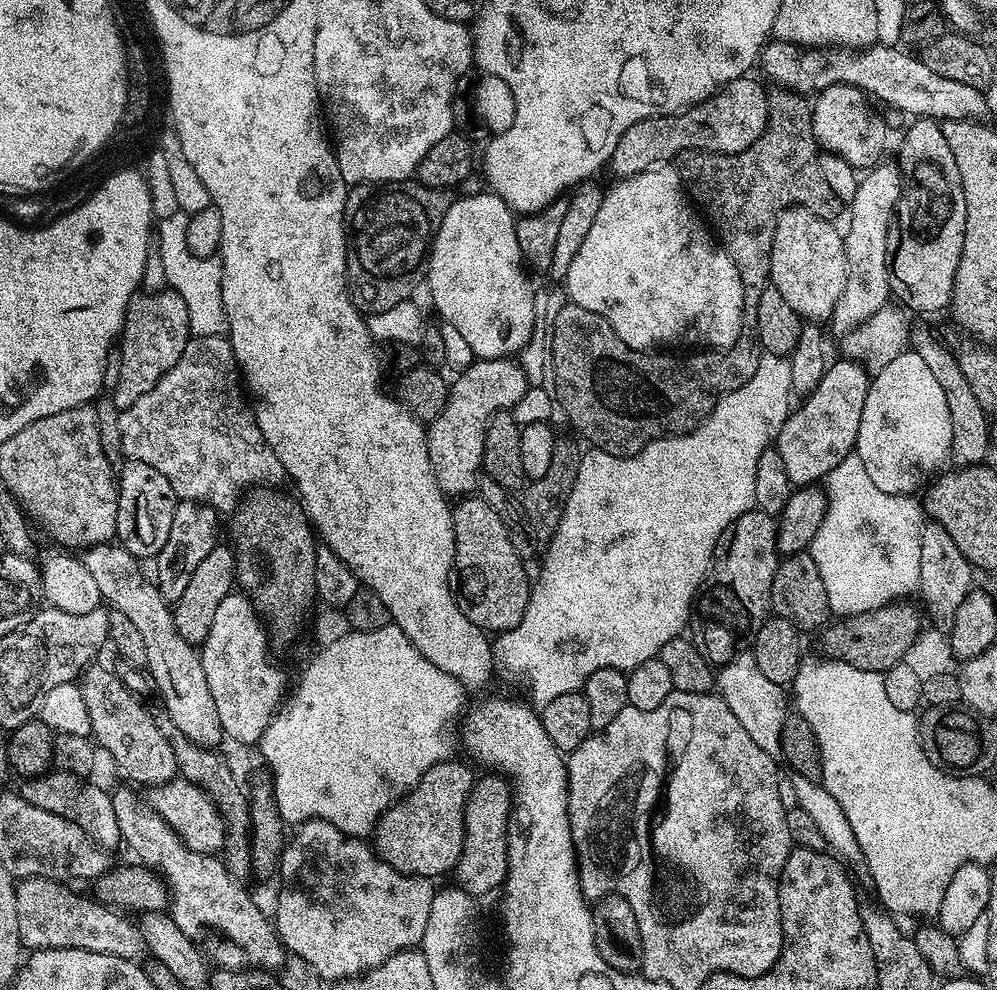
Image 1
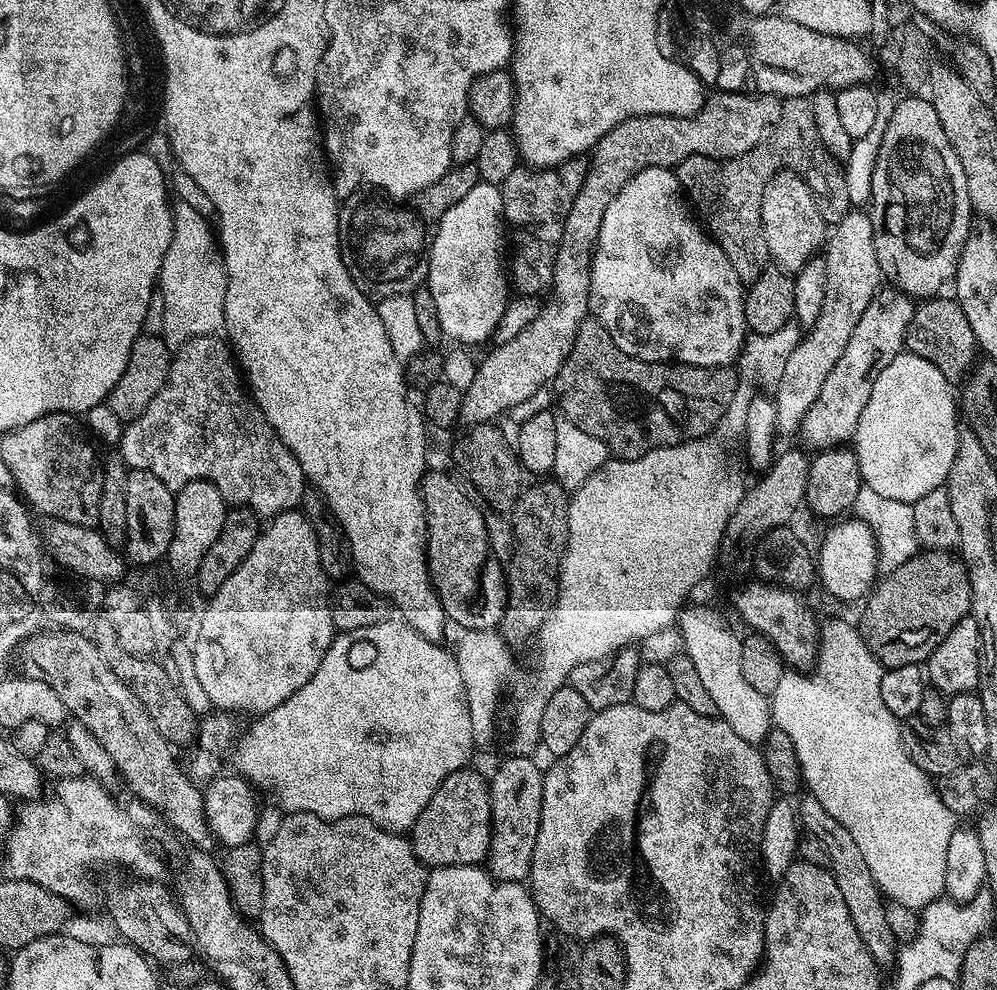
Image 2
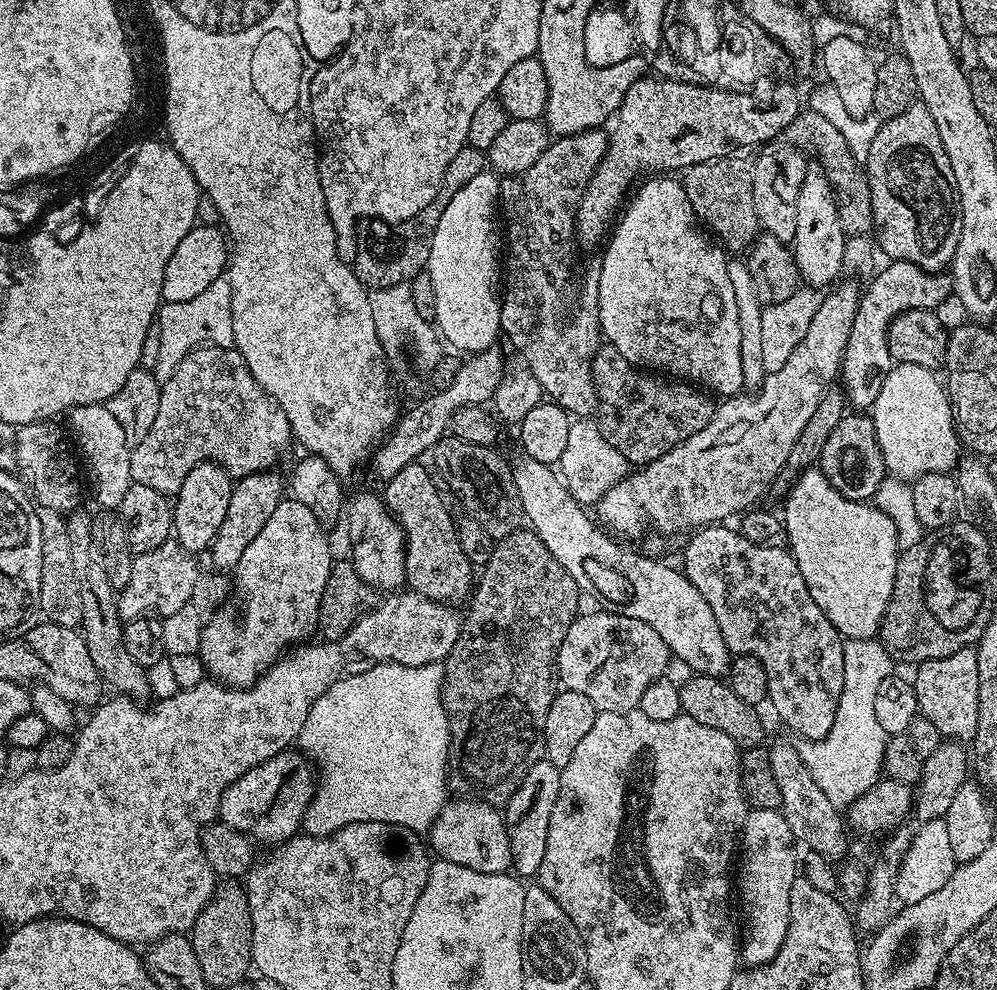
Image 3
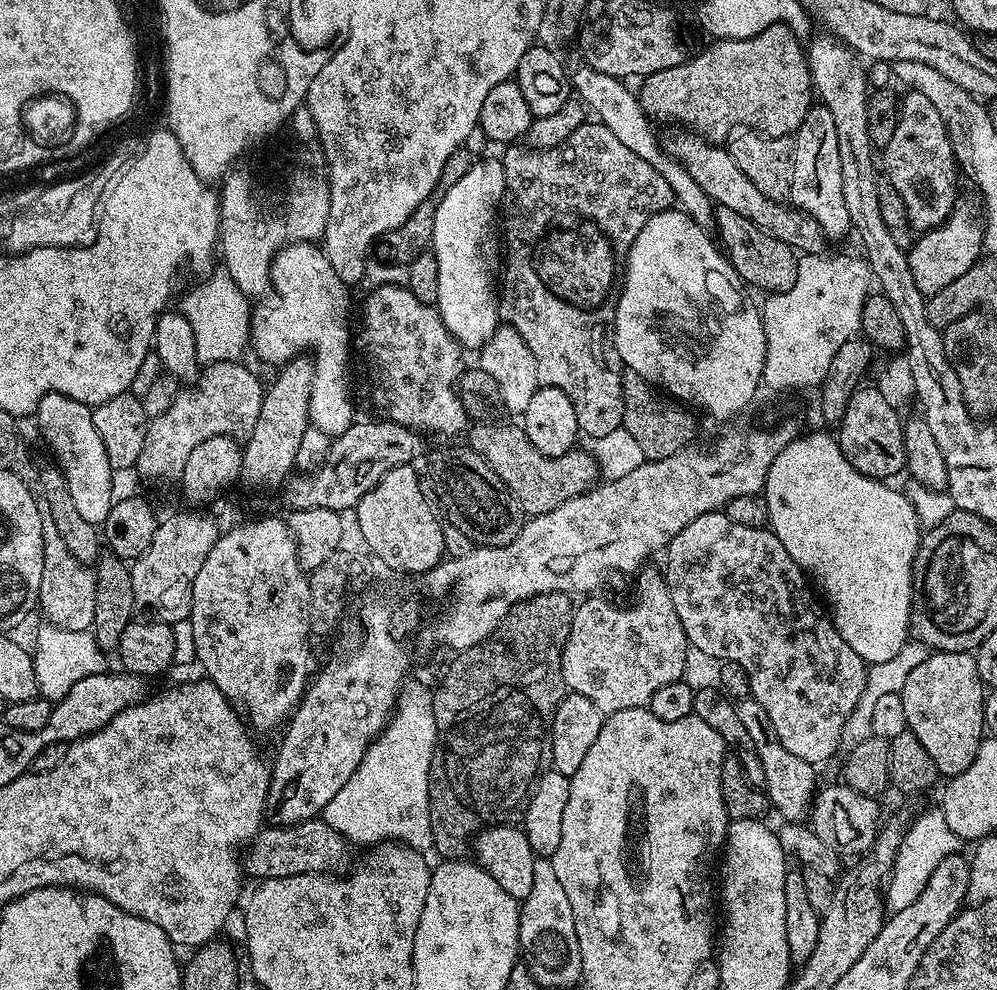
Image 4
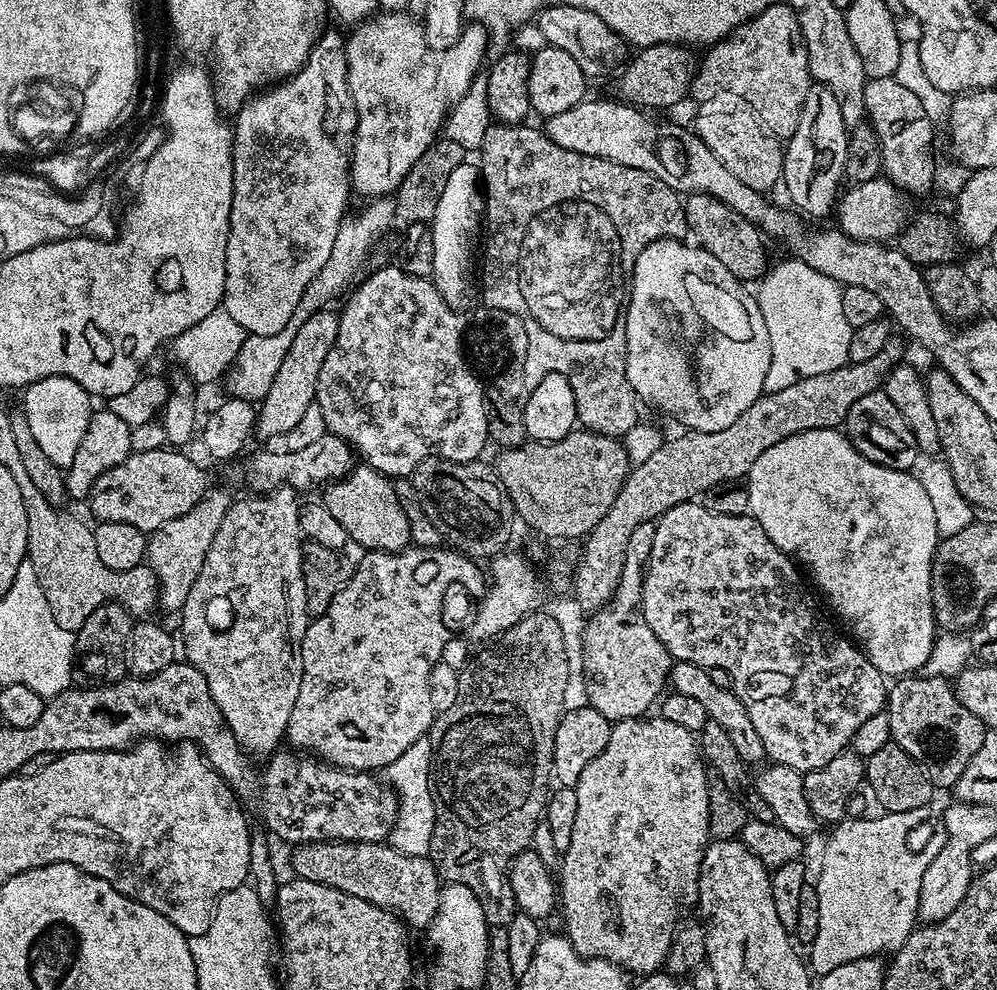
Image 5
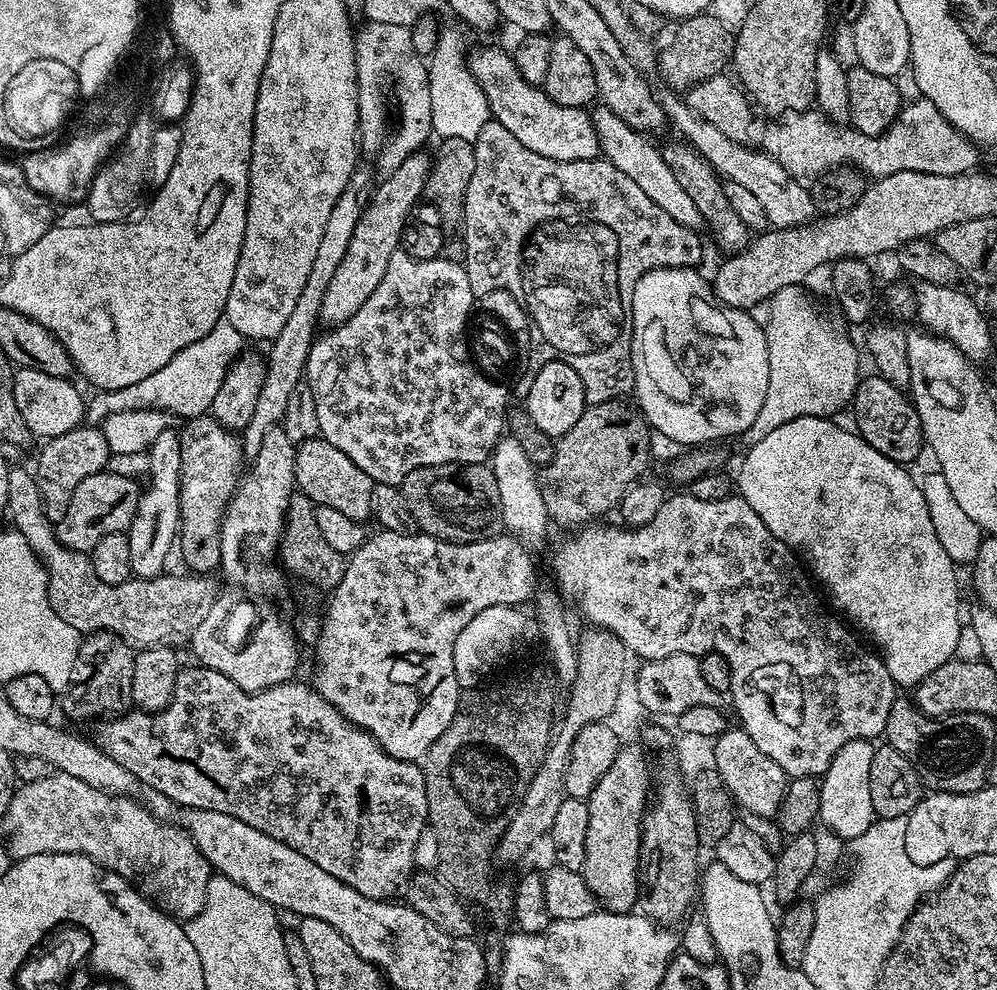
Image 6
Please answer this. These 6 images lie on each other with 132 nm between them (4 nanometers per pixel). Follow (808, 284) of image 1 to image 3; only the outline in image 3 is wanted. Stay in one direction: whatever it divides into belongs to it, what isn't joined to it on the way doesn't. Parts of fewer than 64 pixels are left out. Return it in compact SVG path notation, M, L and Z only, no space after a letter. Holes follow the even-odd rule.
M776 142L765 147L764 152L752 164L754 182L754 210L760 219L761 229L767 235L785 242L795 241L798 218L796 217L796 199L798 190L808 173L810 164L805 153L787 142Z

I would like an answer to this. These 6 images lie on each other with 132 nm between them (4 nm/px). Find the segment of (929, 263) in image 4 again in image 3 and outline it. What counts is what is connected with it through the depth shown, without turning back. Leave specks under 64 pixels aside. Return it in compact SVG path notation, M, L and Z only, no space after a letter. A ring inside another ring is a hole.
M893 260L885 265L869 282L868 289L863 289L858 314L854 314L854 326L850 330L850 342L846 342L844 365L840 368L839 379L842 381L847 403L856 410L871 409L888 372L893 368L894 362L890 358L888 345L890 322L894 322L894 318L898 318L898 314L906 310L939 309L939 304L947 296L953 295L951 275L927 272L914 266L914 262L905 260Z

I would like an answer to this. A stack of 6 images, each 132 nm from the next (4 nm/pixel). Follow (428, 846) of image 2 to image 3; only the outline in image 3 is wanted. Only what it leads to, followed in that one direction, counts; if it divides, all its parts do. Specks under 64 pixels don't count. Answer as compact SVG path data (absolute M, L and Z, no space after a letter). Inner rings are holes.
M449 799L432 827L428 829L426 840L431 851L439 859L454 862L458 866L466 866L466 870L478 870L482 874L498 874L508 872L512 868L510 838L501 809L486 800Z

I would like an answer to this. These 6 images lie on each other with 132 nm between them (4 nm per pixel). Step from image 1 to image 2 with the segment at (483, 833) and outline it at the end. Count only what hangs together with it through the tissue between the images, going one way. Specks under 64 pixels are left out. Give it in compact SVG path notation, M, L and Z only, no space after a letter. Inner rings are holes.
M509 755L490 776L492 803L492 837L486 861L486 871L495 880L527 881L530 862L534 862L534 841L538 839L538 822L542 818L542 786L544 772L532 756Z

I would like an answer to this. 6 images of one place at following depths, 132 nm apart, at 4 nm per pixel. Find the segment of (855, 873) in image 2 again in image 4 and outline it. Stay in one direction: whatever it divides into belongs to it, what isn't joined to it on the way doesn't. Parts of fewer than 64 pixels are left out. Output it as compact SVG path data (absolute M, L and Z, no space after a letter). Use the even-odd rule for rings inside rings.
M740 698L735 701L738 719L746 726L746 734L750 734L750 742L758 758L762 762L764 783L768 794L769 805L780 811L780 820L790 823L801 823L809 819L812 801L818 791L816 784L817 769L810 762L802 762L795 754L790 754L782 742L778 742L778 730L774 730L774 722L770 722L770 714L762 710L762 706L751 698Z

